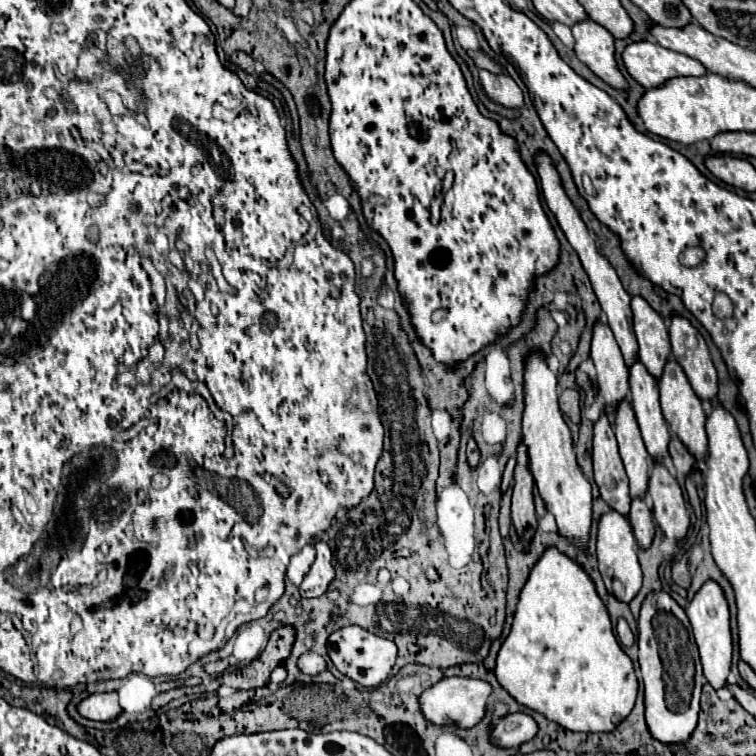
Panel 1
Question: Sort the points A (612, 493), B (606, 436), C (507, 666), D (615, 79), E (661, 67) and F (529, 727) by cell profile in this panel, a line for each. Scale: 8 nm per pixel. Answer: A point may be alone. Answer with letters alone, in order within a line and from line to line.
A B
C
D
E
F

